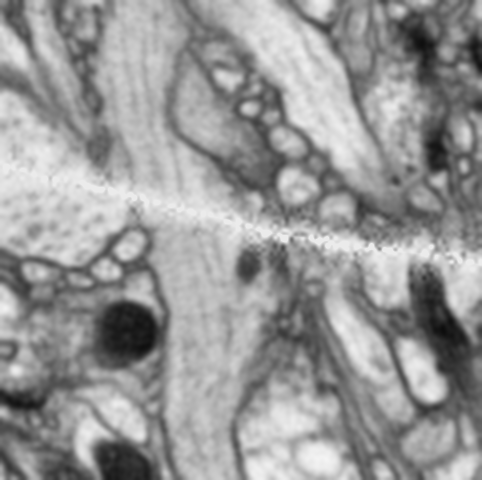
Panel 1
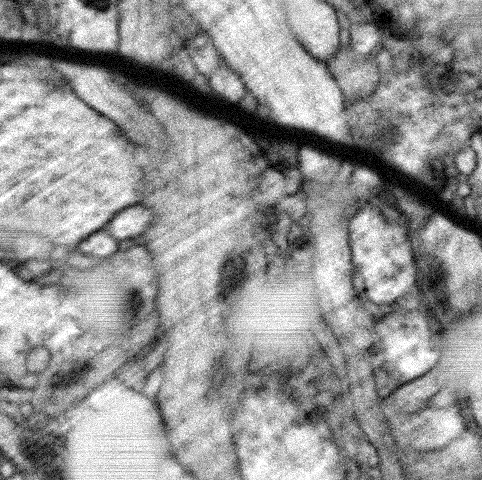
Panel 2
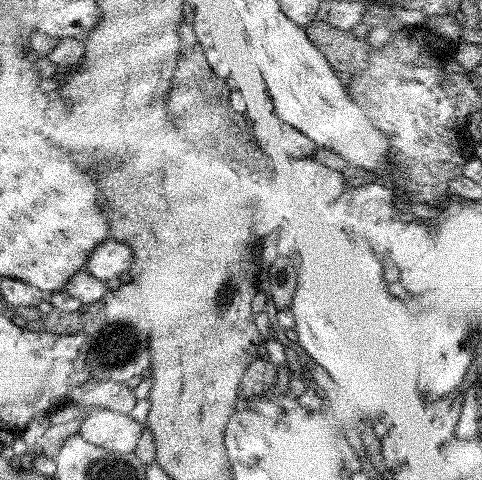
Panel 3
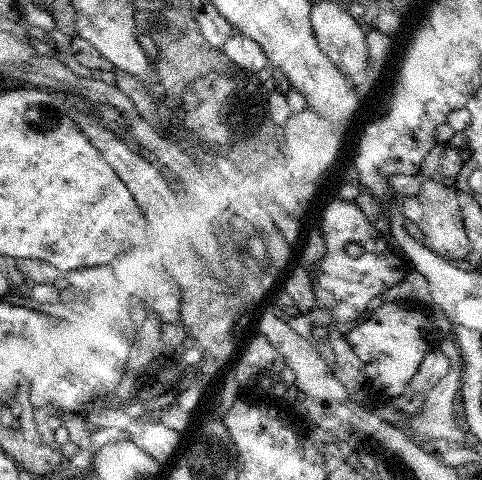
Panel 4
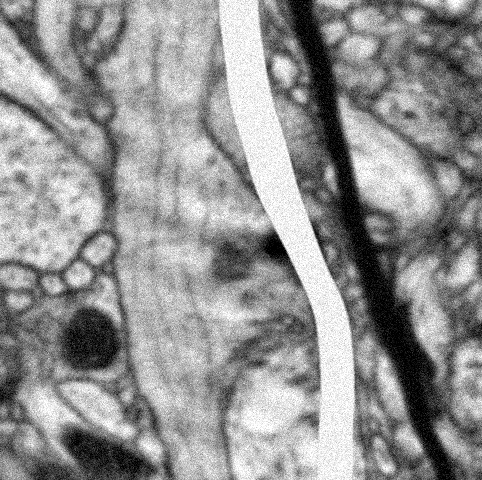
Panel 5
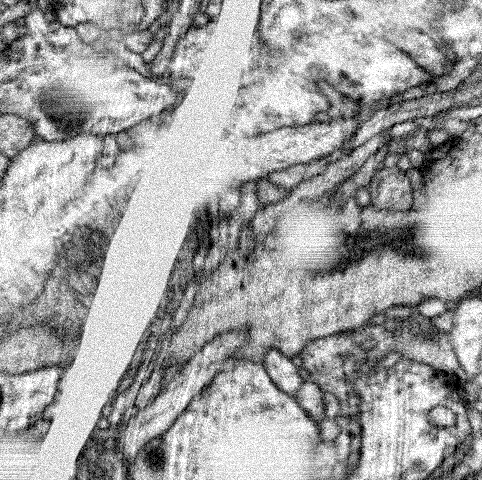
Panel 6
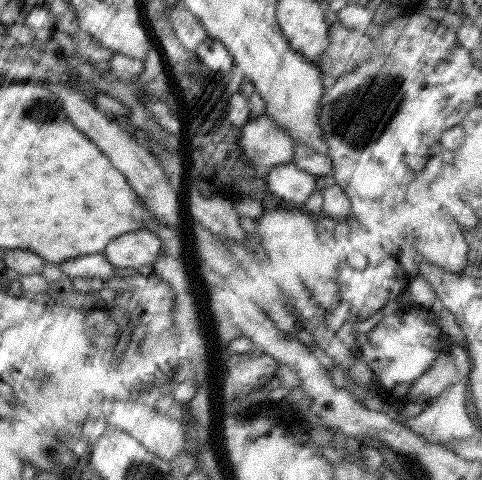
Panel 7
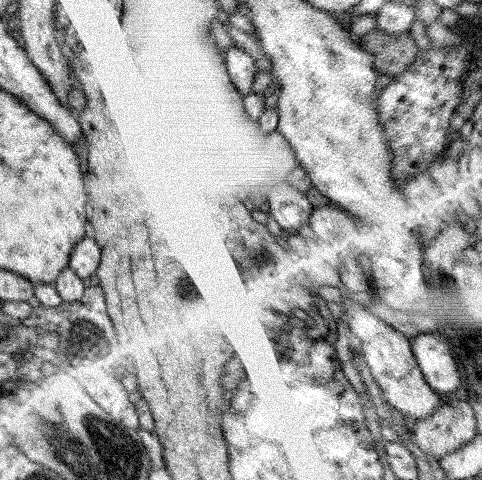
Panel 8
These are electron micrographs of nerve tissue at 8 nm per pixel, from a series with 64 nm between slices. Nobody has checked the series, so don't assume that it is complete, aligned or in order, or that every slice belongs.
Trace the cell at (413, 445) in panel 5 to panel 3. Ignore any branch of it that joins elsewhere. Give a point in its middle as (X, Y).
(437, 424)

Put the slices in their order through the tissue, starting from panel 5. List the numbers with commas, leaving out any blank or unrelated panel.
5, 8, 1, 3, 2, 6, 7, 4

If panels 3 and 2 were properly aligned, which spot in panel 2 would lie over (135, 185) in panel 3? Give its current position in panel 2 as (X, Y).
(159, 156)

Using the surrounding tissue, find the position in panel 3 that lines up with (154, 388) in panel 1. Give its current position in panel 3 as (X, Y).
(138, 395)

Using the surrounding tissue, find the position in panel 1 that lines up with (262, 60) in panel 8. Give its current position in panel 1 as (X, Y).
(255, 73)

